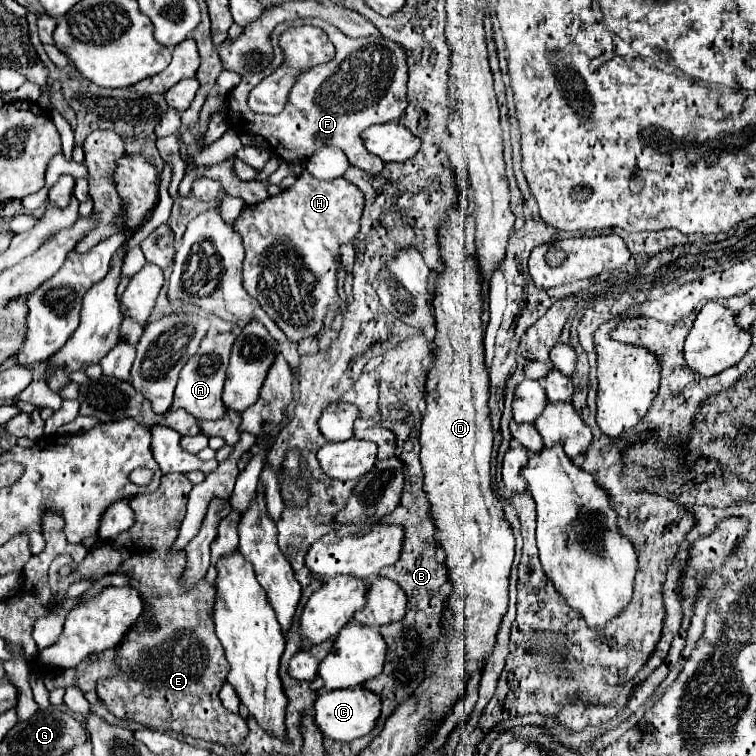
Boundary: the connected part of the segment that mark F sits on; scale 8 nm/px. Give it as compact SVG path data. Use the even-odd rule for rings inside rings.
M307 18L307 20L287 22L287 24L280 23L274 28L271 42L275 48L275 60L283 58L283 50L279 46L279 34L283 34L285 28L293 28L299 24L311 24L311 26L319 26L321 30L325 30L325 34L335 46L335 58L311 70L303 70L297 76L297 84L293 84L293 90L289 92L285 110L277 116L255 114L247 106L251 88L259 84L269 72L277 70L277 62L273 62L269 70L261 74L241 78L241 82L227 94L227 104L229 104L227 116L231 120L231 126L237 132L263 136L269 142L271 152L287 162L295 162L295 160L305 162L321 146L337 146L347 154L351 166L357 166L369 174L379 174L383 170L383 160L369 154L363 148L361 132L367 126L397 120L405 112L407 108L407 100L405 100L407 54L405 50L397 42L387 40L381 34L365 36L365 38L349 38L325 20Z

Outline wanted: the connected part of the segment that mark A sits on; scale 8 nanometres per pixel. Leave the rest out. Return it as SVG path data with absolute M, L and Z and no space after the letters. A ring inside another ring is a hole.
M223 332L223 334L207 336L201 342L199 352L181 370L181 376L179 376L179 382L175 388L175 400L171 406L173 410L185 408L195 418L205 418L205 420L217 420L225 414L225 406L221 402L221 392L223 392L225 370L229 366L229 354L231 354L233 340L235 340L235 336L231 332Z

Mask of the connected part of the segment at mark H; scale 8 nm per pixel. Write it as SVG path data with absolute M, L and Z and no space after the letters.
M303 170L297 182L277 196L247 206L237 218L237 232L245 244L243 262L243 286L251 298L255 298L265 314L283 330L283 334L297 342L303 336L315 336L319 326L311 322L323 322L327 306L339 304L337 296L337 264L335 256L343 242L353 242L359 232L359 220L363 212L363 194L345 178L317 180Z

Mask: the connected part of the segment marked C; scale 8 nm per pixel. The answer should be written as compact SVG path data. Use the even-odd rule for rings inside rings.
M363 686L331 690L315 700L315 724L321 730L323 738L329 738L329 740L351 742L355 738L367 736L375 728L379 714L381 714L381 698L365 690Z

